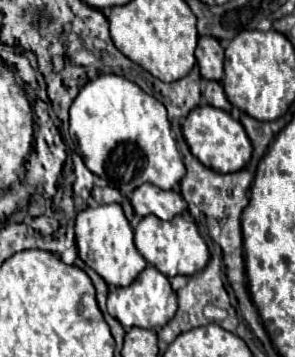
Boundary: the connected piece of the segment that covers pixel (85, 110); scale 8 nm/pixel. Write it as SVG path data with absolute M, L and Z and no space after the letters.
M101 74L97 80L85 84L77 98L71 104L71 132L75 132L79 142L79 152L83 156L85 166L97 174L99 178L105 178L109 186L117 188L121 194L129 196L135 188L141 184L155 184L161 190L171 190L179 184L179 180L185 176L185 164L177 150L175 138L171 136L171 124L167 120L167 110L161 102L157 102L153 96L145 94L137 84L129 82L123 76L115 74Z

